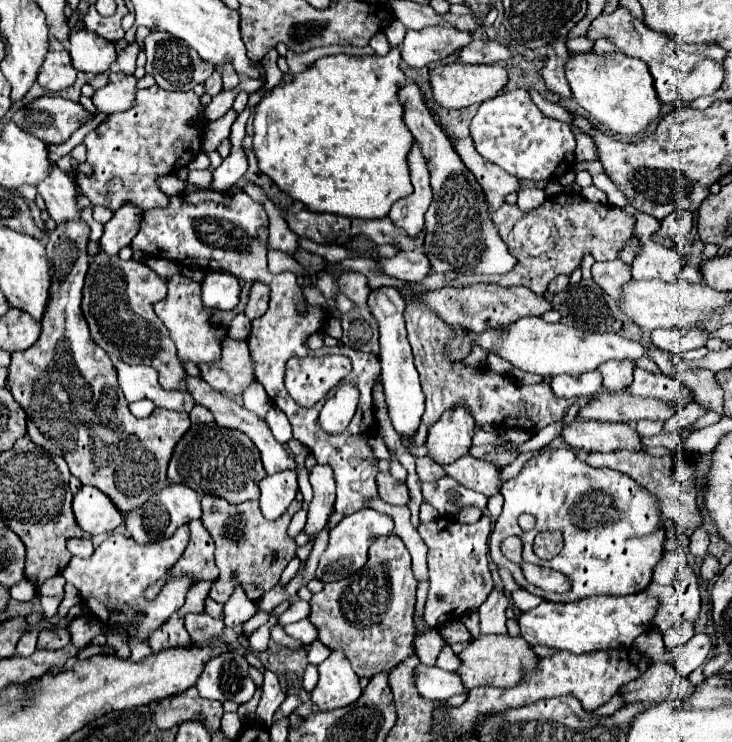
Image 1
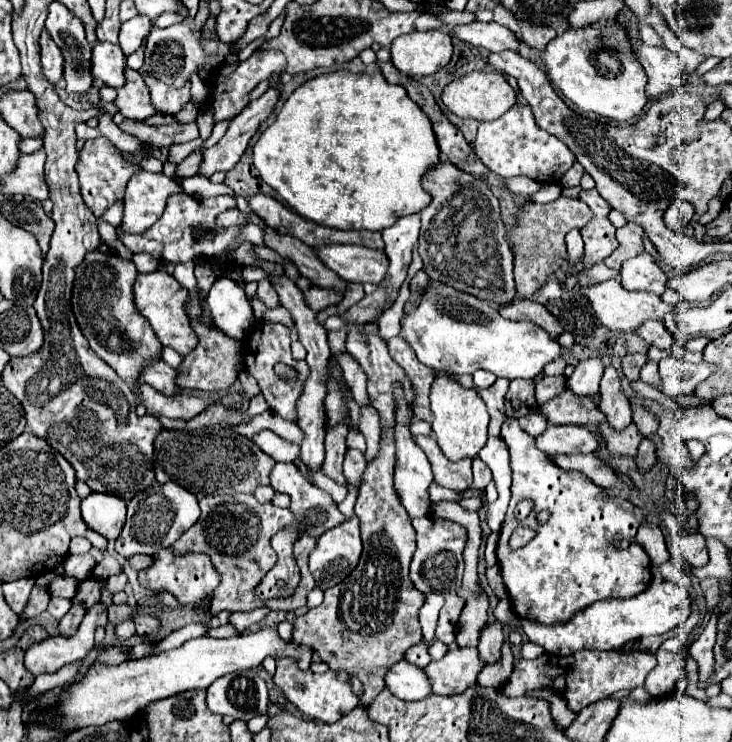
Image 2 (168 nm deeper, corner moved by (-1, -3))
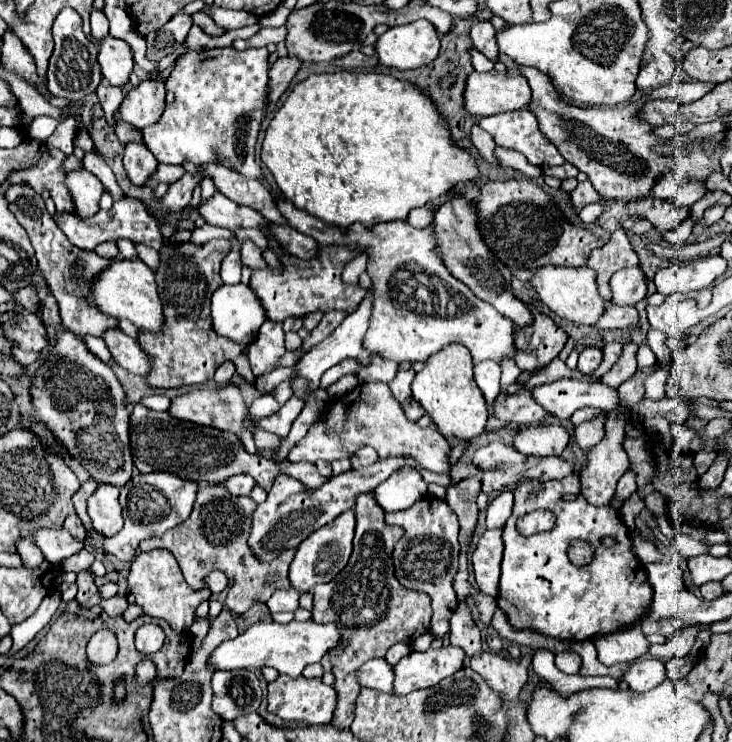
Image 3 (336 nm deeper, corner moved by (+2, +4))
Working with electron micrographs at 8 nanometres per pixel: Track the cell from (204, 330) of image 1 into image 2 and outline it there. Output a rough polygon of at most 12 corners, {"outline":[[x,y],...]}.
{"outline":[[162,269],[134,283],[158,339],[184,357],[198,345],[188,291]]}

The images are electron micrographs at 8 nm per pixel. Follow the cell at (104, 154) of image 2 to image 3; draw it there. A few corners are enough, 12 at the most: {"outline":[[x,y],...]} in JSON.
{"outline":[[87,170],[65,178],[79,218],[99,212],[103,184]]}

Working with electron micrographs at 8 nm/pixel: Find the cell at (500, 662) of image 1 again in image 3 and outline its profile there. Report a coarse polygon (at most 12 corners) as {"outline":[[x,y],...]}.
{"outline":[[455,646],[411,652],[393,666],[393,696],[439,684],[463,668]]}

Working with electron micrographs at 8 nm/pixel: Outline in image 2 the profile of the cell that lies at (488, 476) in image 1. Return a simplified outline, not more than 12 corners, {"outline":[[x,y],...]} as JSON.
{"outline":[[434,437],[414,439],[428,455],[438,485],[472,487],[470,459],[454,463]]}

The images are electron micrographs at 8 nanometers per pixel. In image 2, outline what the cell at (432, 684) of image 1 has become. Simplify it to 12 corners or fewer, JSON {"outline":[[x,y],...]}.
{"outline":[[408,661],[390,669],[386,687],[404,701],[432,693],[424,669]]}

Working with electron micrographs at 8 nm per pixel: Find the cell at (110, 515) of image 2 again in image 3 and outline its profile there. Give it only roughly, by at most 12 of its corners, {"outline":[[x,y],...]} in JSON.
{"outline":[[101,484],[89,498],[93,528],[113,536],[123,528],[119,488]]}

